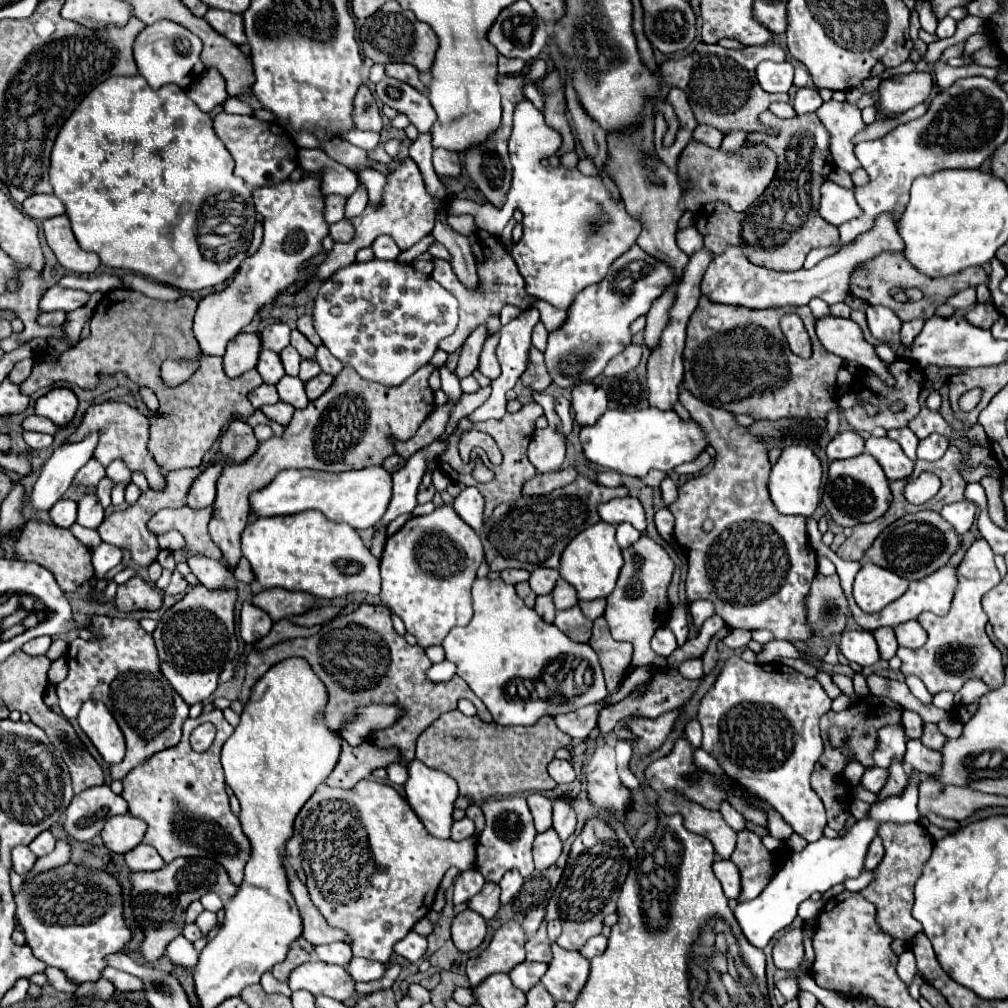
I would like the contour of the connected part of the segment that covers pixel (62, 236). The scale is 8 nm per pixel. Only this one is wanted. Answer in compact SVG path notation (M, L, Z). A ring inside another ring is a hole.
M66 215L46 219L42 223L42 229L44 229L50 249L56 253L62 267L66 267L74 273L86 273L86 275L90 275L98 269L98 265L100 265L98 255L80 249Z

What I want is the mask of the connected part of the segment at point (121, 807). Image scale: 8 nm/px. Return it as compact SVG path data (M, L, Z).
M108 785L90 787L80 795L74 795L70 807L66 809L66 833L78 841L90 841L98 835L106 819L114 815L128 813L128 803L112 793Z

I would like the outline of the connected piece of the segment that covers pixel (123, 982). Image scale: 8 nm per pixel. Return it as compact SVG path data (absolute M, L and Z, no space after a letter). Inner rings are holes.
M112 967L104 969L102 977L110 979L110 981L116 985L116 989L118 989L118 991L140 991L140 989L142 989L142 983L140 983L140 979L138 979L138 977L128 975L128 973L122 973L122 971L112 969Z

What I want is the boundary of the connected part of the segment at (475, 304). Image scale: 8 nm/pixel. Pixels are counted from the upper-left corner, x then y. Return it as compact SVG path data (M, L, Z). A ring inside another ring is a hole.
M492 245L492 259L484 259L484 257L478 259L480 287L478 287L476 291L468 291L468 289L458 281L458 277L456 277L454 271L452 271L452 265L450 265L448 261L434 259L434 267L436 267L436 269L434 269L432 277L434 277L444 289L448 289L448 291L458 299L458 303L460 303L460 323L458 323L456 331L454 331L450 337L442 339L442 343L440 343L440 349L446 351L446 353L454 353L456 349L460 349L462 343L466 341L466 337L468 337L478 325L486 323L488 317L500 313L502 305L514 305L514 307L526 309L526 307L530 307L530 305L534 303L534 299L528 297L526 291L524 291L524 279L522 279L520 271L518 271L514 259L512 259L502 247L498 247L498 245L496 245L496 247Z

